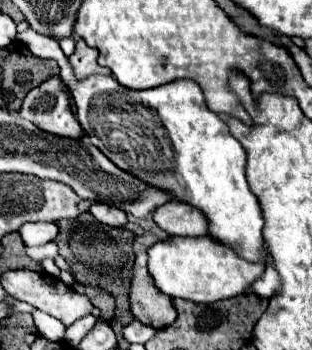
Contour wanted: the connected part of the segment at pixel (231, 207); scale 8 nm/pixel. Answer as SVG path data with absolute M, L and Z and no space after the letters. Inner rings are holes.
M31 28L17 33L17 39L35 56L57 61L60 76L75 98L77 116L87 138L113 164L157 188L169 188L179 200L199 208L209 220L211 238L233 246L239 250L239 256L251 262L265 256L265 274L251 290L261 298L271 298L279 288L279 274L265 248L259 202L245 180L247 152L239 140L231 136L227 124L207 108L199 84L183 78L149 90L131 90L119 86L111 76L91 76L79 82L73 78L71 66L56 39ZM169 140L173 148L169 148Z

